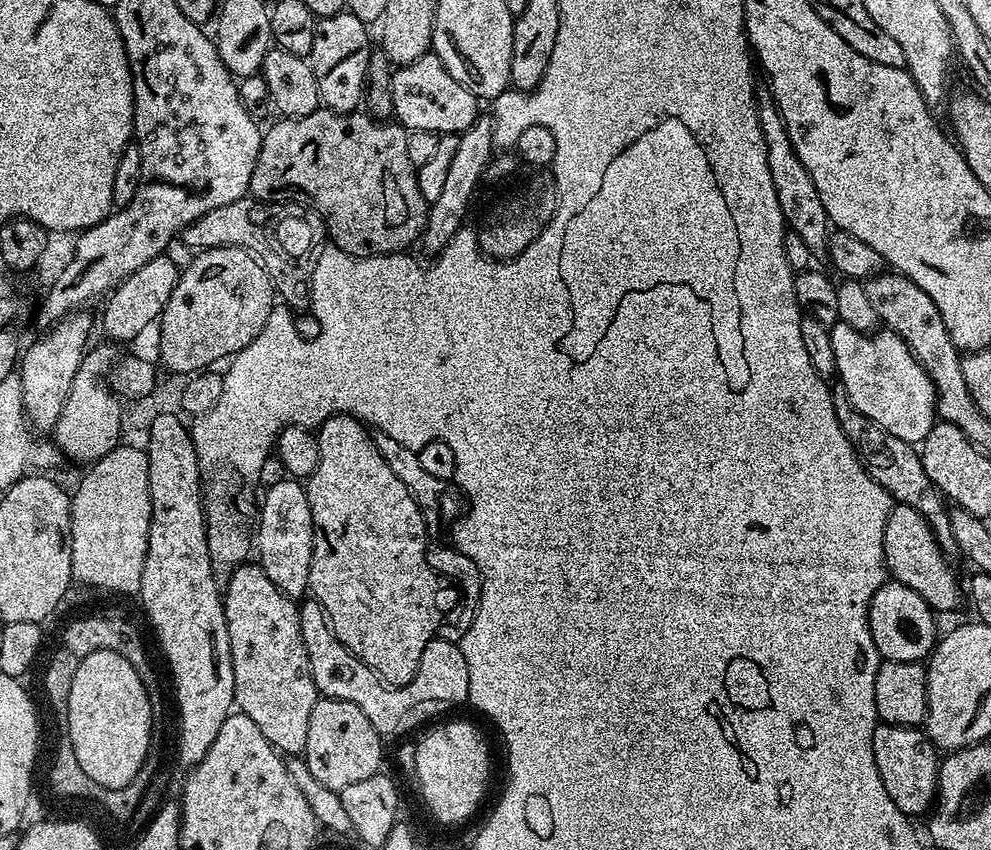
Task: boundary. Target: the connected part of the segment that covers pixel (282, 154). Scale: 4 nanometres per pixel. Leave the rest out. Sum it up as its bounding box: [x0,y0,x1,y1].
[248,106,430,257]

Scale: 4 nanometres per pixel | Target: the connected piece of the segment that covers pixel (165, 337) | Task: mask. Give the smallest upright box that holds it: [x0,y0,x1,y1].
[158,248,274,374]

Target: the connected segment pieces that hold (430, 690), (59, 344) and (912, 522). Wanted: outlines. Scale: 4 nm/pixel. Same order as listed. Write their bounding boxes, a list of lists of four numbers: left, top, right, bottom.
[[299,598,470,737],[18,310,92,433],[884,503,962,613]]

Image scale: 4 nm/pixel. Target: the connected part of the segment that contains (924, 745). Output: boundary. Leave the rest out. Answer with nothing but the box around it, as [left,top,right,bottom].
[874,723,940,817]

